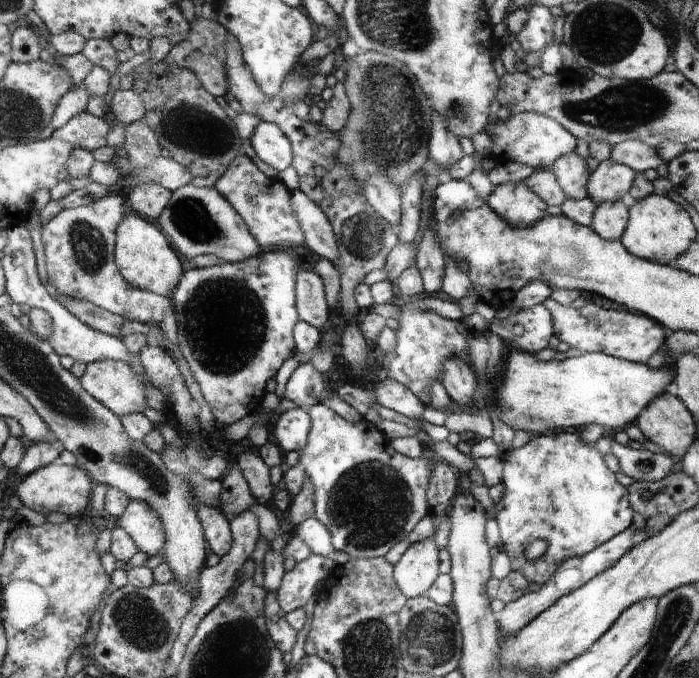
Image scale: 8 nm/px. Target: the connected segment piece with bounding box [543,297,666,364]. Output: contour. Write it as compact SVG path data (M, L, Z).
M548 297L543 305L558 320L558 340L568 344L570 348L588 353L604 353L637 363L647 363L648 359L658 352L663 345L666 332L664 326L648 316L632 314L608 308L594 306L587 302L576 310L572 306L558 304L558 301Z

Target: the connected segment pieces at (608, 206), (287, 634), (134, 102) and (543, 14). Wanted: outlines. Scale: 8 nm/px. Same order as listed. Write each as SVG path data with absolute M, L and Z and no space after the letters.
M628 200L605 202L595 208L591 227L594 232L609 241L620 241L629 222Z
M270 592L266 596L266 624L270 637L282 652L292 652L296 644L297 631L290 626L289 621L285 618L285 613L278 604L277 593Z
M117 89L112 96L113 100L107 111L112 120L120 120L124 125L144 120L146 107L134 89Z
M537 3L528 10L528 14L530 18L522 32L517 34L517 39L524 52L538 52L552 38L552 14L544 4Z

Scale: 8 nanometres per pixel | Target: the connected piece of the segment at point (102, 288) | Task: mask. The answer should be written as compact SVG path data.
M108 194L94 204L66 209L43 225L43 241L48 256L49 280L61 294L89 300L92 308L119 314L125 321L159 326L165 312L174 313L171 299L131 285L124 280L114 260L116 228L122 222L124 202L120 195Z

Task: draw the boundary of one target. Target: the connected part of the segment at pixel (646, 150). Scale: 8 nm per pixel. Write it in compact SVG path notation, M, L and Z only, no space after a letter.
M626 140L613 147L610 159L625 164L634 169L634 172L643 173L648 168L658 168L663 164L655 147L648 146L639 140Z

